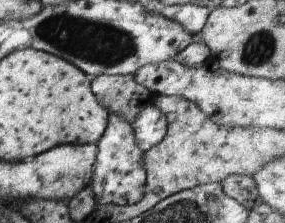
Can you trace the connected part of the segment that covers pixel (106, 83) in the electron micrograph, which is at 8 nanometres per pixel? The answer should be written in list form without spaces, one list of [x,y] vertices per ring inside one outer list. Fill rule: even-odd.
[[[133,74],[99,75],[91,82],[91,91],[99,104],[111,114],[119,114],[129,122],[154,103],[155,96]]]

